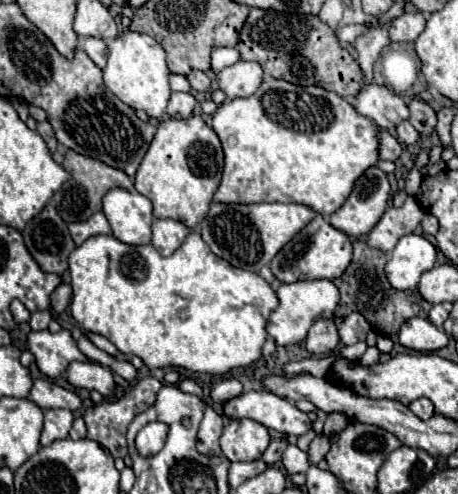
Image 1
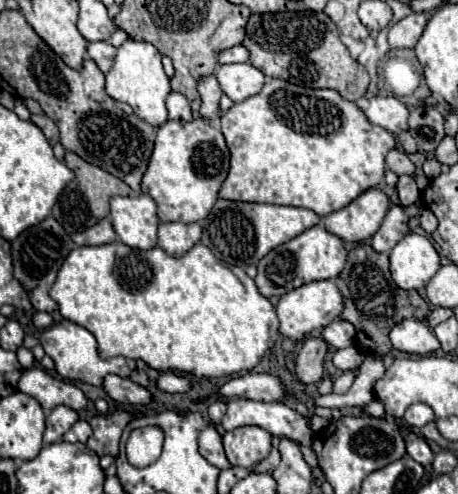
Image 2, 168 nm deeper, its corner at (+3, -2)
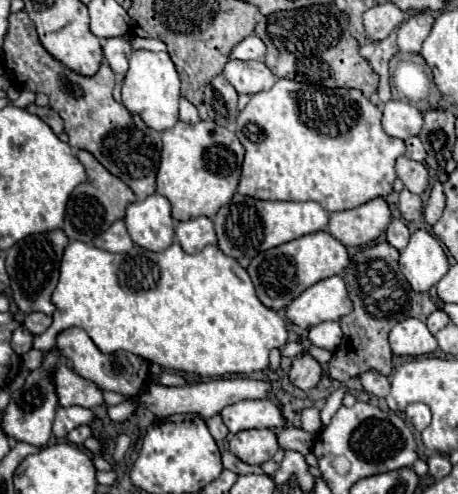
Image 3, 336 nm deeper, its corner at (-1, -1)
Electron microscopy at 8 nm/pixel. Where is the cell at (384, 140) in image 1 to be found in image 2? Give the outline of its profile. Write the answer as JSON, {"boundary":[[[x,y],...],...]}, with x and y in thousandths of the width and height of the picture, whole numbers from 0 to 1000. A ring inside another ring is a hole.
{"boundary":[[[860,300],[847,308],[843,316],[843,336],[865,352],[865,356],[878,356],[878,352],[891,352],[900,356],[908,348],[908,336],[891,324],[886,308],[878,308],[873,300]]]}

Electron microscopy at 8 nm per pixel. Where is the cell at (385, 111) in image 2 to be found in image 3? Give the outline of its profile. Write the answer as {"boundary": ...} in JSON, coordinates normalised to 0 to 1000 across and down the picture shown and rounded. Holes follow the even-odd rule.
{"boundary":[[[856,200],[834,217],[834,257],[856,277],[891,281],[913,273],[921,257],[921,229],[882,204]]]}

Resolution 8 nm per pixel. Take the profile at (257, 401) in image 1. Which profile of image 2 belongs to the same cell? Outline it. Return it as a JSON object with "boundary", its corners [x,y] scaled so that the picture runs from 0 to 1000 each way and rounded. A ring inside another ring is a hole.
{"boundary":[[[511,806],[498,814],[498,834],[485,850],[493,874],[524,862],[568,862],[598,883],[624,883],[659,903],[672,903],[672,858],[659,838],[629,826],[620,814],[559,814]]]}

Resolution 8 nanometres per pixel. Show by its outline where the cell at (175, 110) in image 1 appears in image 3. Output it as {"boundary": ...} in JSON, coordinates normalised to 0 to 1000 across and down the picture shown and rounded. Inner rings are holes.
{"boundary":[[[393,200],[393,245],[402,245],[402,249],[432,249],[437,245],[428,217],[410,200]]]}

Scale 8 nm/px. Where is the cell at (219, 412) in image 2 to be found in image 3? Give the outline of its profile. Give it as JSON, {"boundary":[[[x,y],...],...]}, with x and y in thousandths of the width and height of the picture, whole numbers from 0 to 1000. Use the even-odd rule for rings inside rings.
{"boundary":[[[467,840],[450,860],[454,860],[454,868],[459,868],[459,877],[463,877],[463,885],[472,893],[480,893],[480,889],[489,889],[498,881],[498,868],[493,868],[493,860],[489,860],[480,840]]]}

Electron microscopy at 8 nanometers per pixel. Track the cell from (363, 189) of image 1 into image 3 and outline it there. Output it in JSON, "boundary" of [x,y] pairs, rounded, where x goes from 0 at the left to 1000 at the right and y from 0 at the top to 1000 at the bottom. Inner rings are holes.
{"boundary":[[[821,399],[777,423],[721,431],[716,468],[747,496],[799,496],[825,484],[852,451],[852,419],[834,399]]]}

